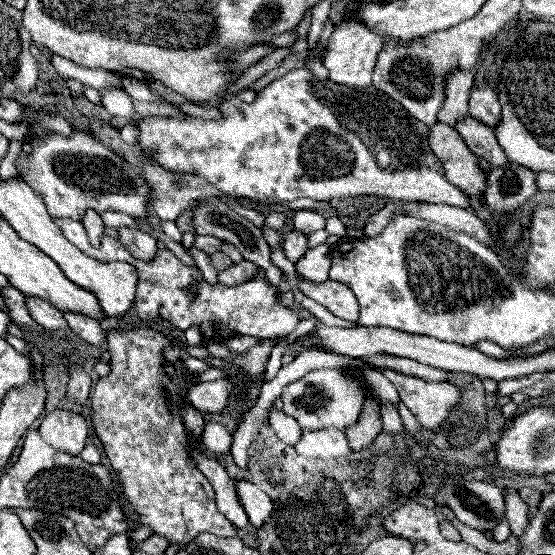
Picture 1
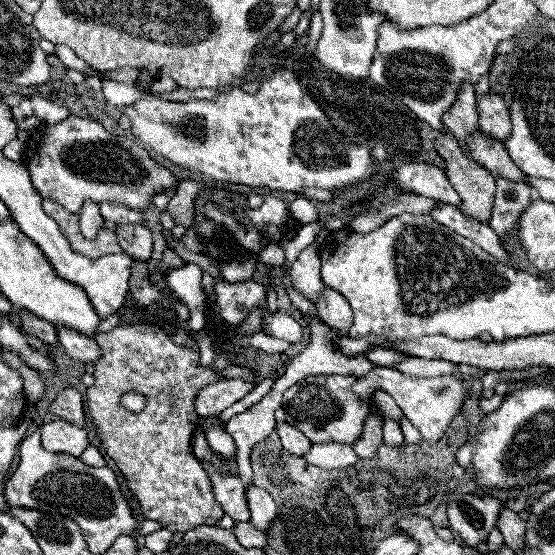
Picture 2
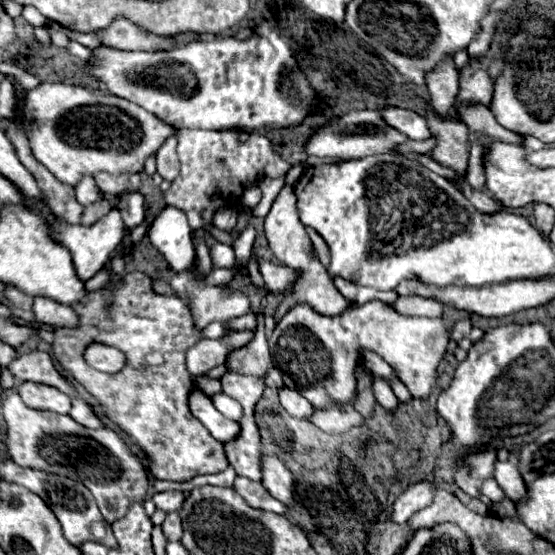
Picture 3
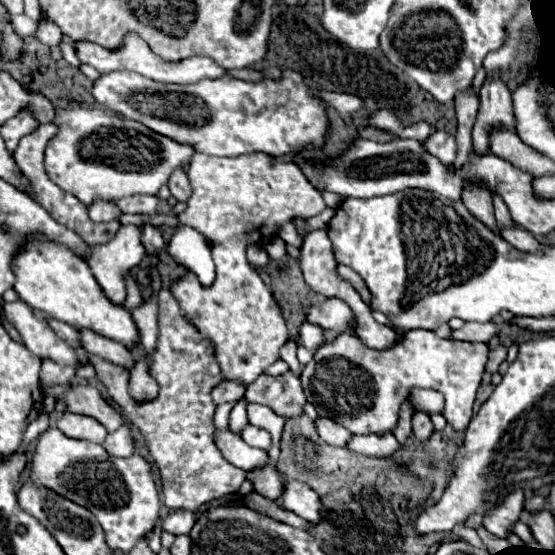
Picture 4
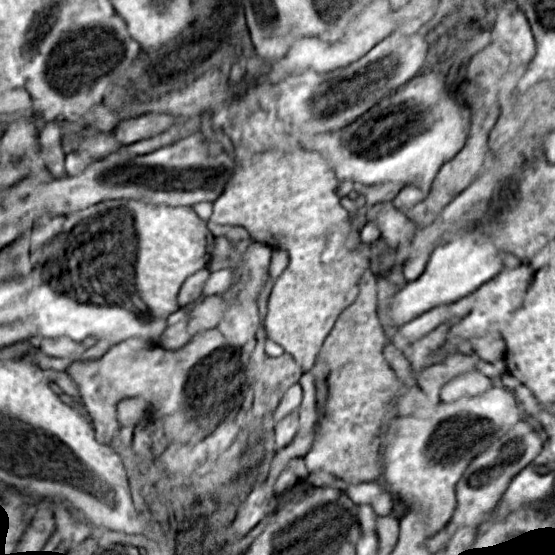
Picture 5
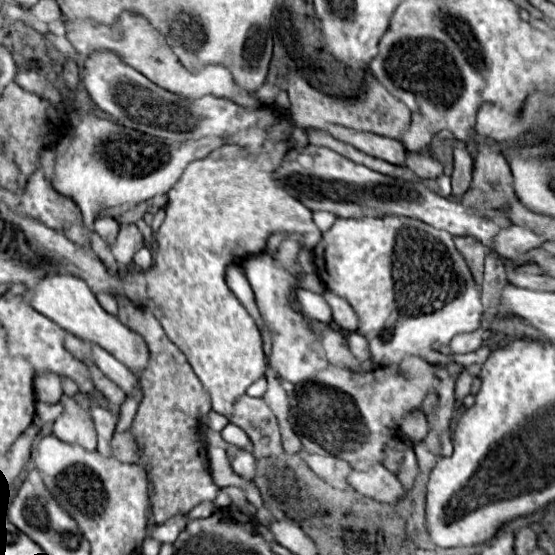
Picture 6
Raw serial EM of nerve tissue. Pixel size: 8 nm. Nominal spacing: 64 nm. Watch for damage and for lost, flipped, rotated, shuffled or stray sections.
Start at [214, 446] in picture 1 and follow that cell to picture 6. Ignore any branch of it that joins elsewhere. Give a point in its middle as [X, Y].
[244, 463]

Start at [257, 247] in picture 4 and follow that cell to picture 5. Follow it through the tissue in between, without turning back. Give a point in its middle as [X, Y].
[279, 261]

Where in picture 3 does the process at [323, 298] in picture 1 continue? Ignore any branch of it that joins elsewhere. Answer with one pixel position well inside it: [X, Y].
[318, 245]

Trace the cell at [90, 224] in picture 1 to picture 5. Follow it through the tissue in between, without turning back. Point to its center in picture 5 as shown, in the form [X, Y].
[407, 198]

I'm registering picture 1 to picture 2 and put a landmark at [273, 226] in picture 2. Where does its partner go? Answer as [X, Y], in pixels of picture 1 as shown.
[278, 236]

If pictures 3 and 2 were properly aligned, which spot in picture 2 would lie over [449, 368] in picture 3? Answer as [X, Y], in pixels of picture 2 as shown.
[469, 420]

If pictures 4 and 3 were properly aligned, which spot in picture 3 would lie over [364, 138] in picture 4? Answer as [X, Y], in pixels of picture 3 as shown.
[330, 103]

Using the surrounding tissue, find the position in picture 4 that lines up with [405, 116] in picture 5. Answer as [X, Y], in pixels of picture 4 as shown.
[110, 141]

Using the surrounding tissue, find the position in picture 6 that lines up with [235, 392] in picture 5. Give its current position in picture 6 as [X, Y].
[302, 423]

